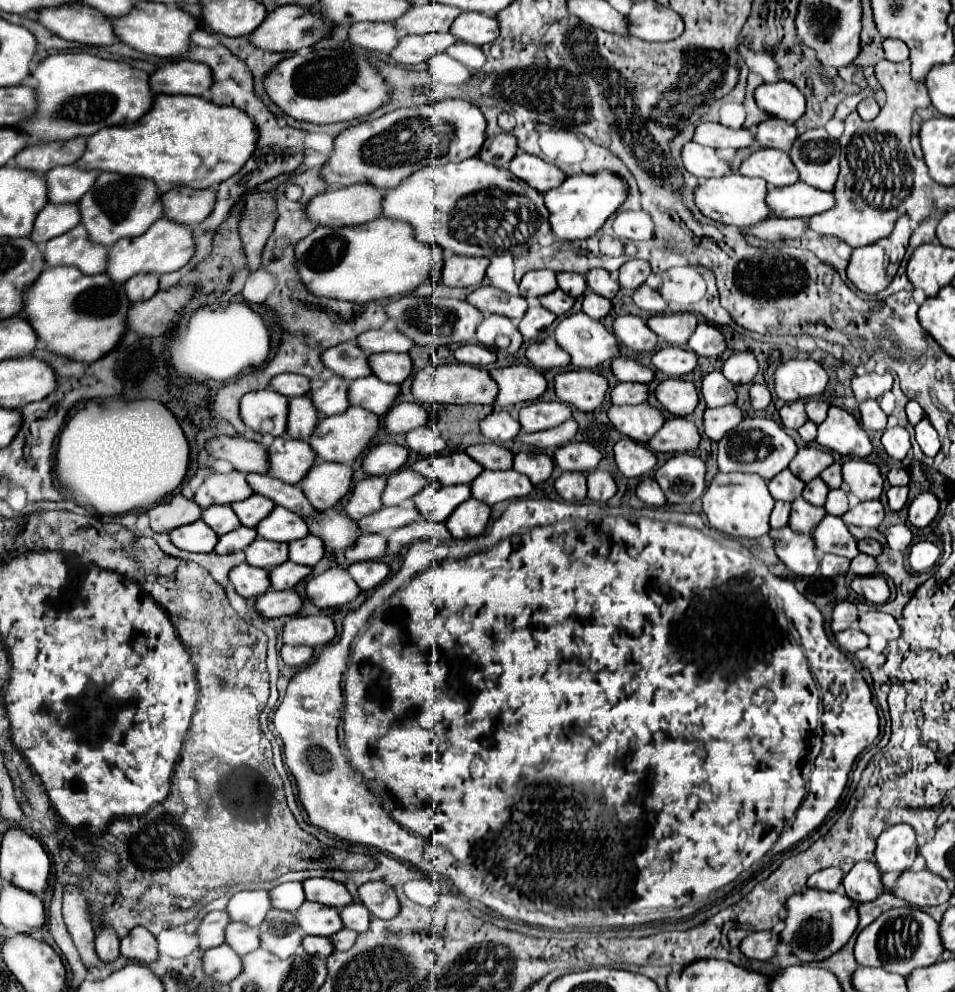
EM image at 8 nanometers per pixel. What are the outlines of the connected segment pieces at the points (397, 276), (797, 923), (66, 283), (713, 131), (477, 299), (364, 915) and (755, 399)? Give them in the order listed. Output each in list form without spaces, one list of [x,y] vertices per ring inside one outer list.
[[[385,216],[361,226],[343,226],[343,228],[317,226],[307,238],[303,238],[297,244],[295,256],[299,276],[307,284],[309,292],[313,292],[315,296],[347,300],[355,304],[367,304],[373,300],[411,294],[427,278],[431,278],[437,284],[439,270],[443,268],[443,252],[439,248],[417,242],[409,224],[403,224],[403,220],[385,220]]]
[[[807,890],[803,894],[791,896],[787,900],[787,910],[789,916],[787,916],[787,926],[781,932],[781,942],[789,942],[791,952],[799,956],[799,960],[803,962],[821,962],[831,954],[835,954],[839,948],[847,944],[847,940],[853,936],[859,924],[857,904],[845,892]]]
[[[47,268],[35,284],[25,292],[23,318],[31,322],[37,336],[47,342],[55,354],[95,362],[109,354],[127,330],[127,308],[131,302],[123,292],[123,284],[115,284],[107,274],[87,276],[79,268]]]
[[[746,121],[744,123],[744,130],[731,130],[731,128],[725,128],[725,126],[721,126],[721,124],[713,124],[713,122],[703,122],[703,124],[699,124],[697,128],[695,128],[695,136],[693,136],[693,140],[697,142],[697,144],[701,144],[701,146],[711,146],[711,148],[745,148],[745,146],[749,146],[753,140],[755,140],[755,132],[757,124],[749,124]]]
[[[479,286],[467,296],[467,300],[473,302],[473,306],[483,314],[501,314],[513,322],[519,322],[527,312],[527,300],[523,296],[511,296],[495,286]]]
[[[349,904],[349,906],[341,908],[339,914],[341,914],[345,928],[351,928],[355,932],[367,932],[371,914],[367,912],[367,908],[363,908],[363,904]]]
[[[753,384],[751,386],[751,406],[753,410],[765,410],[771,404],[771,392],[765,384]]]

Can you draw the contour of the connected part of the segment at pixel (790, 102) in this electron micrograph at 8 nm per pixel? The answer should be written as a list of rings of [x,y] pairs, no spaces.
[[[791,82],[763,84],[755,90],[755,100],[761,110],[787,122],[795,122],[805,114],[805,96]]]

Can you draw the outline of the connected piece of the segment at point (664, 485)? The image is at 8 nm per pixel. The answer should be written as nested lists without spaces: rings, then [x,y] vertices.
[[[677,454],[667,460],[655,480],[667,496],[669,504],[691,504],[705,492],[705,462],[693,454]]]

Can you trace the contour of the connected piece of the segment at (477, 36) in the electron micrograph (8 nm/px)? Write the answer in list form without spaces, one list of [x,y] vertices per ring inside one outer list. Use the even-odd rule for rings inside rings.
[[[461,12],[451,26],[451,34],[469,44],[489,44],[499,36],[499,22],[481,12]]]

